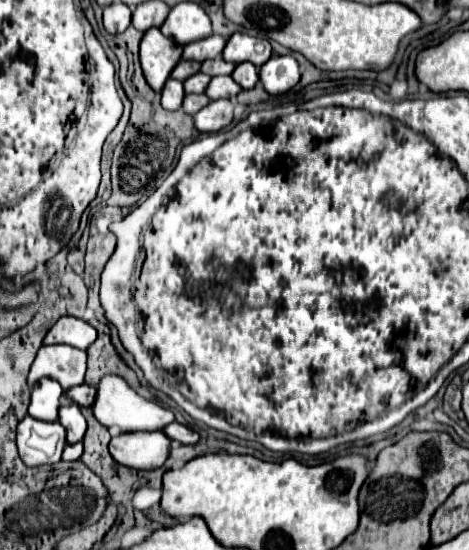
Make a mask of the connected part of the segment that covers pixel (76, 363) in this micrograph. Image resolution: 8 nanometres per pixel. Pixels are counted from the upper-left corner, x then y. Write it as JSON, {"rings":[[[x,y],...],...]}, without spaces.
{"rings":[[[42,345],[30,375],[28,375],[28,385],[36,385],[42,377],[56,379],[62,389],[70,389],[74,385],[84,383],[84,373],[86,373],[86,351],[70,347],[70,345]]]}

